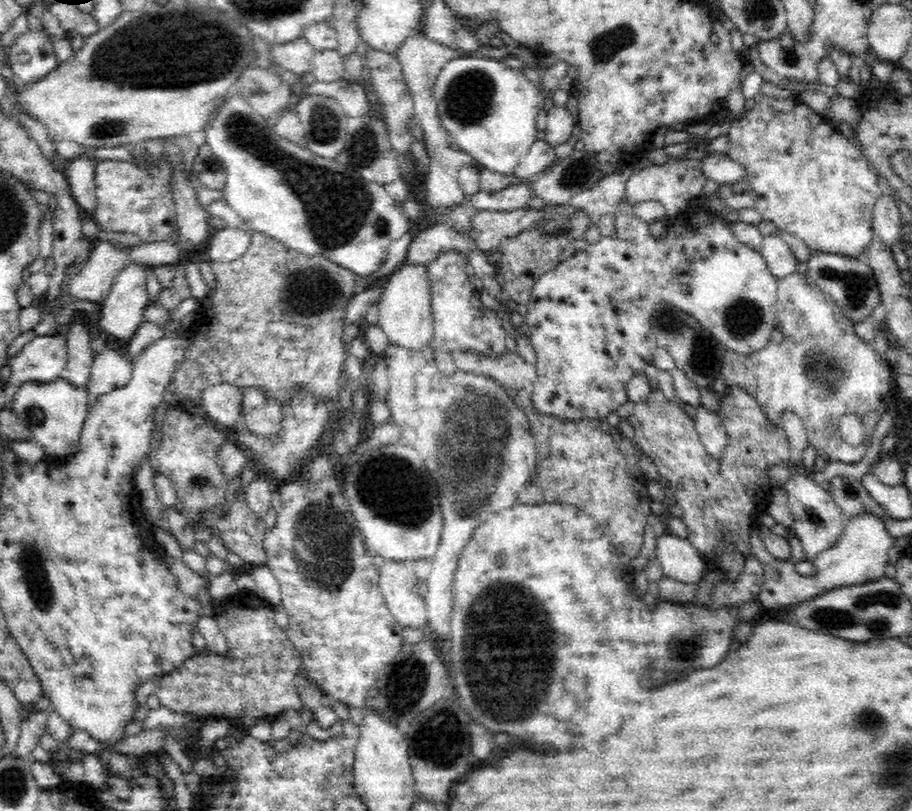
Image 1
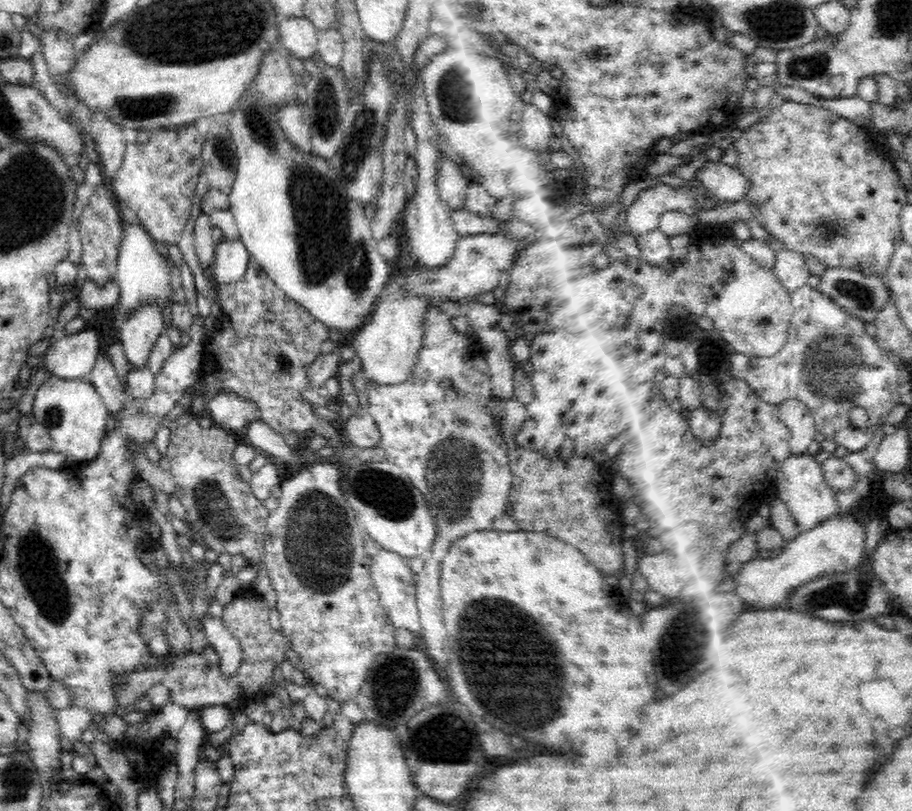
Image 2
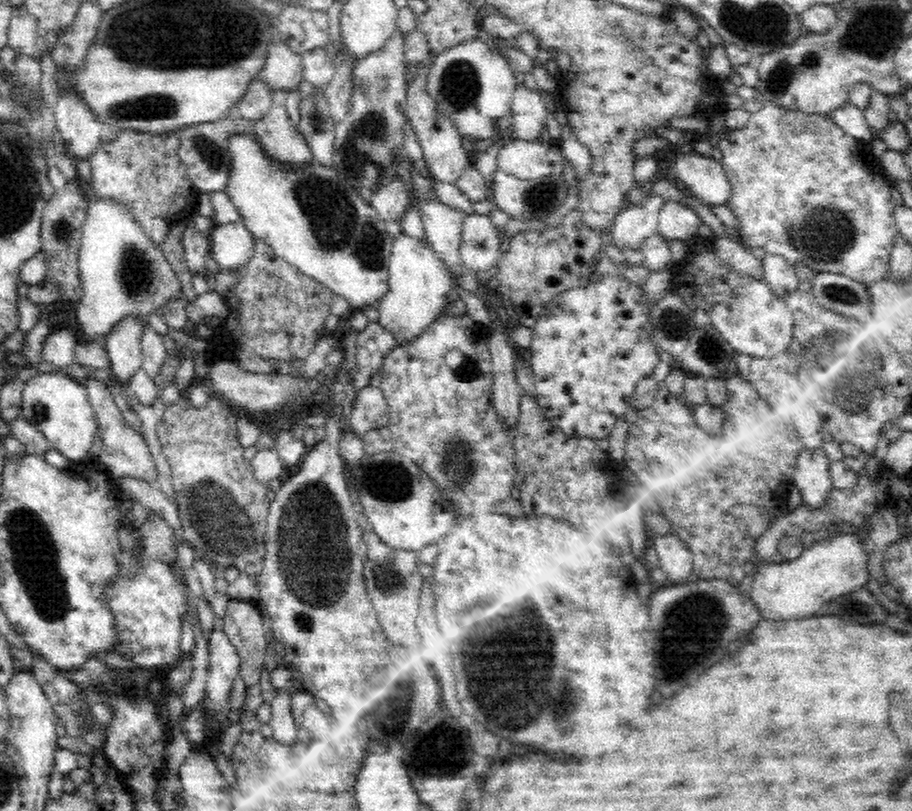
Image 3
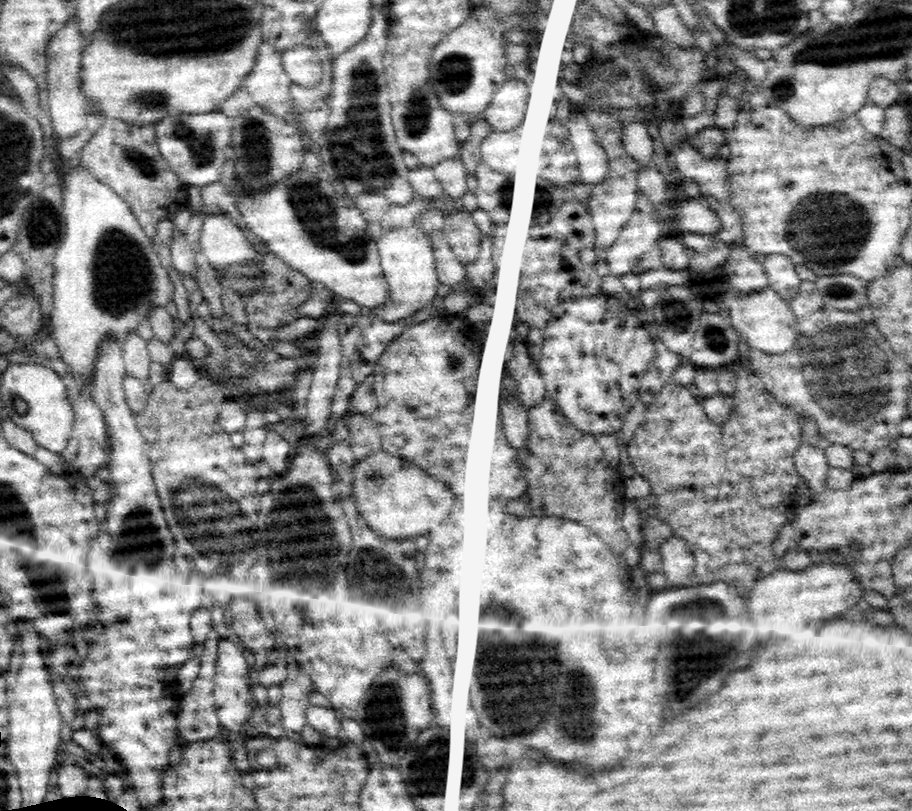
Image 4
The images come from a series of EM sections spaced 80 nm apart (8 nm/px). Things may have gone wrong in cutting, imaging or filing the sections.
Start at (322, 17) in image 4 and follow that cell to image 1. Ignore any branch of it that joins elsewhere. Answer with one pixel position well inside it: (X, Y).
(389, 9)

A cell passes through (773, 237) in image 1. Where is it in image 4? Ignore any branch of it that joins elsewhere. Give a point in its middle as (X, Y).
(780, 275)

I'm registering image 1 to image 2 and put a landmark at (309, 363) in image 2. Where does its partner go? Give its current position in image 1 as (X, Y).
(332, 320)

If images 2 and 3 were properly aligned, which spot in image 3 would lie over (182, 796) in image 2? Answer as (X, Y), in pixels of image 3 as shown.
(174, 799)

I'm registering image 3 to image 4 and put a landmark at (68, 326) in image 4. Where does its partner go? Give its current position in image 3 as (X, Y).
(88, 332)

